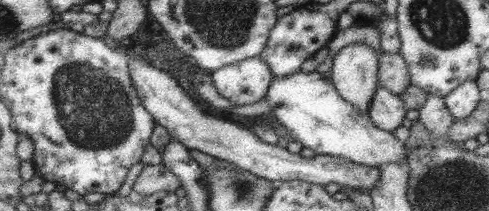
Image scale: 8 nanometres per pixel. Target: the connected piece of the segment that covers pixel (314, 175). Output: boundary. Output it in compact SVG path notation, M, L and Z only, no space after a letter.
M146 55L128 58L130 76L140 104L146 112L150 113L156 125L166 128L169 137L185 147L226 160L243 171L250 171L256 176L276 183L298 179L325 186L330 182L335 182L340 187L362 188L368 190L368 193L375 187L374 183L379 177L379 170L376 166L356 164L342 156L327 154L316 154L312 158L304 158L298 153L286 151L284 147L263 142L254 134L255 128L238 126L226 119L215 118L200 111L196 102L190 98L190 92L181 85L181 82L172 78L172 75L156 65L156 62L148 59Z

